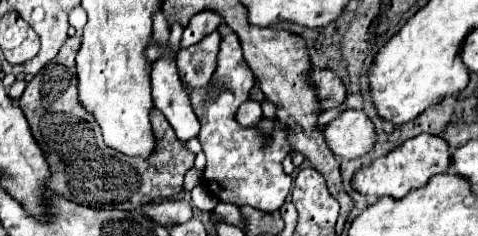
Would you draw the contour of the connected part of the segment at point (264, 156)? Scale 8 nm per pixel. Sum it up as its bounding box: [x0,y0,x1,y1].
[196,32,292,212]

